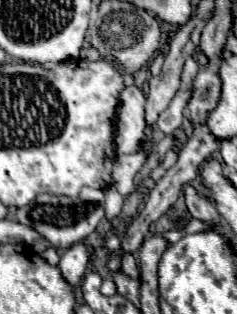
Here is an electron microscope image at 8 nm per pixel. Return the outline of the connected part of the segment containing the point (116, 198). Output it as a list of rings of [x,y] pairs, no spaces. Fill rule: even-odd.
[[[110,184],[106,190],[104,190],[104,194],[106,194],[106,204],[104,204],[104,210],[106,210],[106,218],[116,218],[118,214],[120,214],[120,210],[122,210],[122,202],[124,202],[124,196],[116,190],[116,186],[114,184]]]

